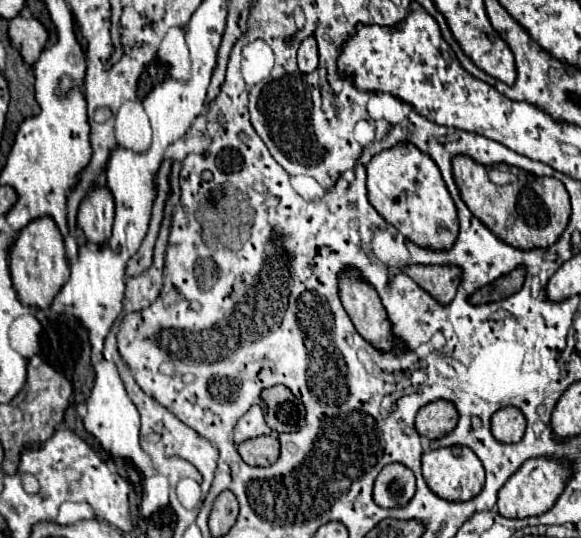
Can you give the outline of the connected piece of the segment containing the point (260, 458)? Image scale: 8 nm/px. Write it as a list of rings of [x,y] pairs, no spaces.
[[[261,435],[239,443],[237,451],[245,463],[267,467],[279,457],[279,441],[277,435]]]

